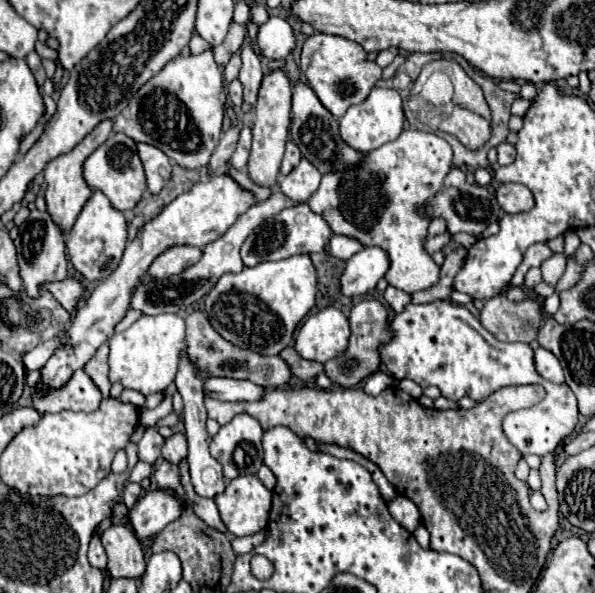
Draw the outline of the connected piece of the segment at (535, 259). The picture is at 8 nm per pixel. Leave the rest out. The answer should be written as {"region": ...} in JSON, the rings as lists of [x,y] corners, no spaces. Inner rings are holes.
{"region":[[[544,243],[532,245],[532,247],[526,251],[524,261],[518,266],[514,277],[511,280],[511,284],[514,286],[522,286],[526,271],[532,267],[540,267],[542,263],[544,263],[548,257],[552,257],[552,255],[554,255],[554,253],[550,251],[548,245],[544,245]]]}

